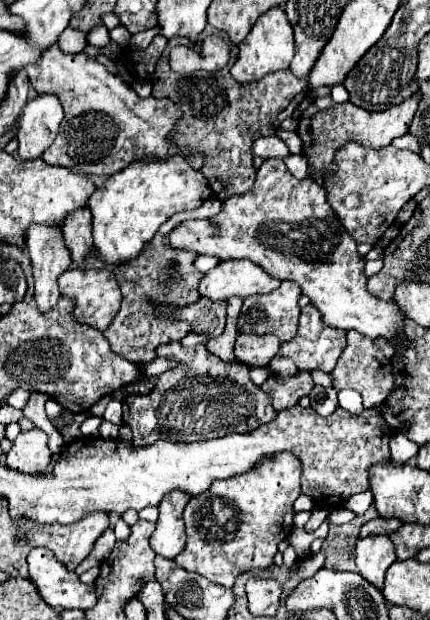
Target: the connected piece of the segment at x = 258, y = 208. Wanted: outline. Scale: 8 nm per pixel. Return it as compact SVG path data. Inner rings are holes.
M268 158L256 176L256 182L250 190L250 194L228 198L222 204L222 210L218 216L210 220L186 220L178 226L174 226L168 234L172 248L184 248L196 254L216 256L220 260L250 260L258 266L262 266L272 278L278 280L292 280L302 288L302 294L310 298L310 302L320 310L324 326L340 328L340 330L356 330L362 336L374 340L374 338L388 338L394 342L396 334L402 334L404 316L398 310L394 302L384 302L374 298L366 290L366 276L364 276L364 258L356 250L356 242L342 230L342 224L338 222L336 214L330 210L330 204L326 202L326 190L320 182L306 176L302 180L294 178L290 170L286 168L282 158Z

